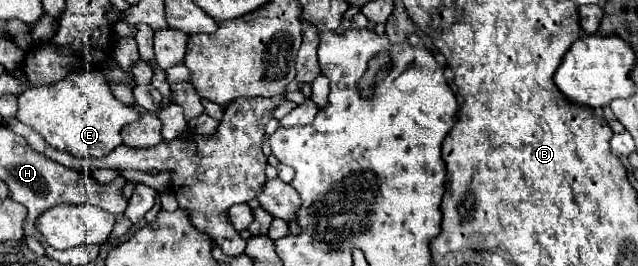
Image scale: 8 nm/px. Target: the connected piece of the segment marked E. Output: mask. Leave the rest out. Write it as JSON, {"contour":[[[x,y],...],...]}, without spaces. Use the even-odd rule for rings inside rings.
{"contour":[[[94,70],[72,72],[66,80],[60,80],[48,88],[28,88],[18,96],[16,118],[36,130],[52,148],[60,152],[70,152],[76,158],[100,158],[122,144],[120,130],[140,120],[140,112],[118,102],[104,74],[100,70]]]}

